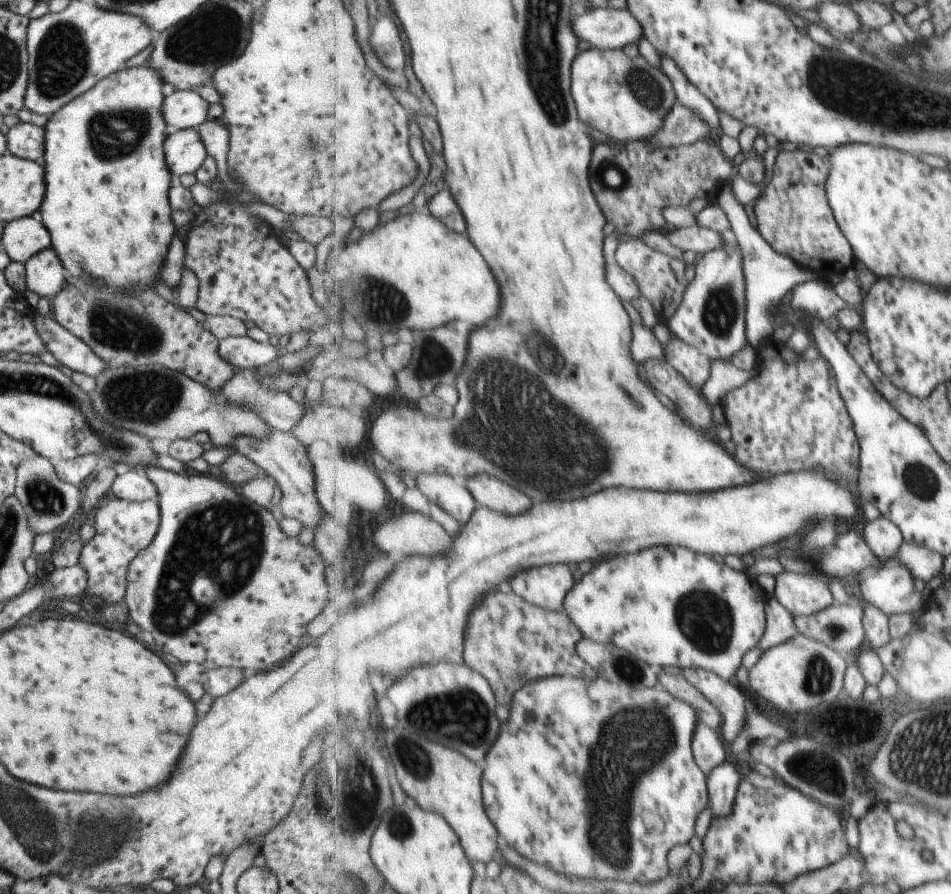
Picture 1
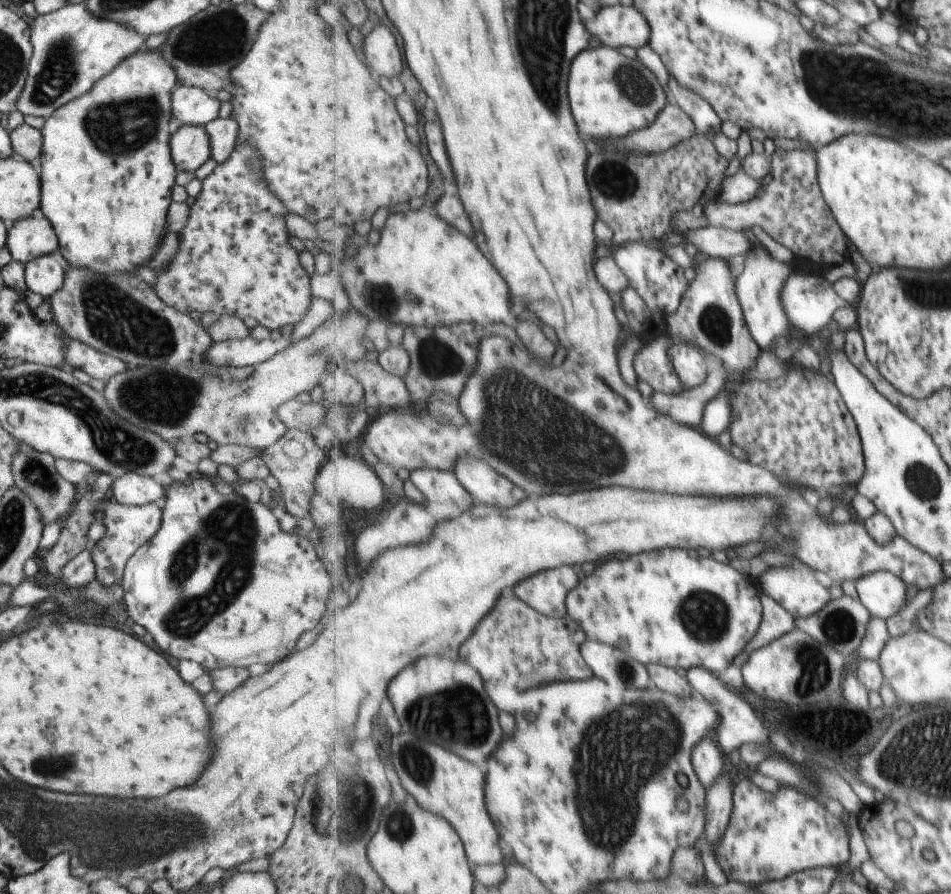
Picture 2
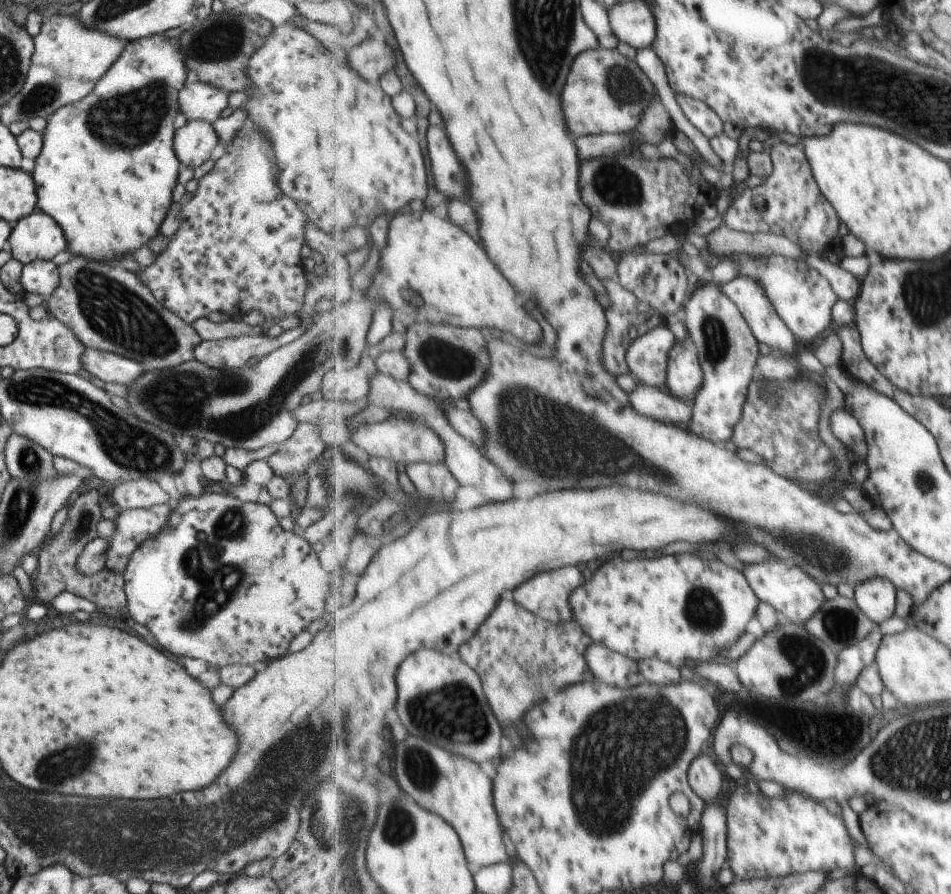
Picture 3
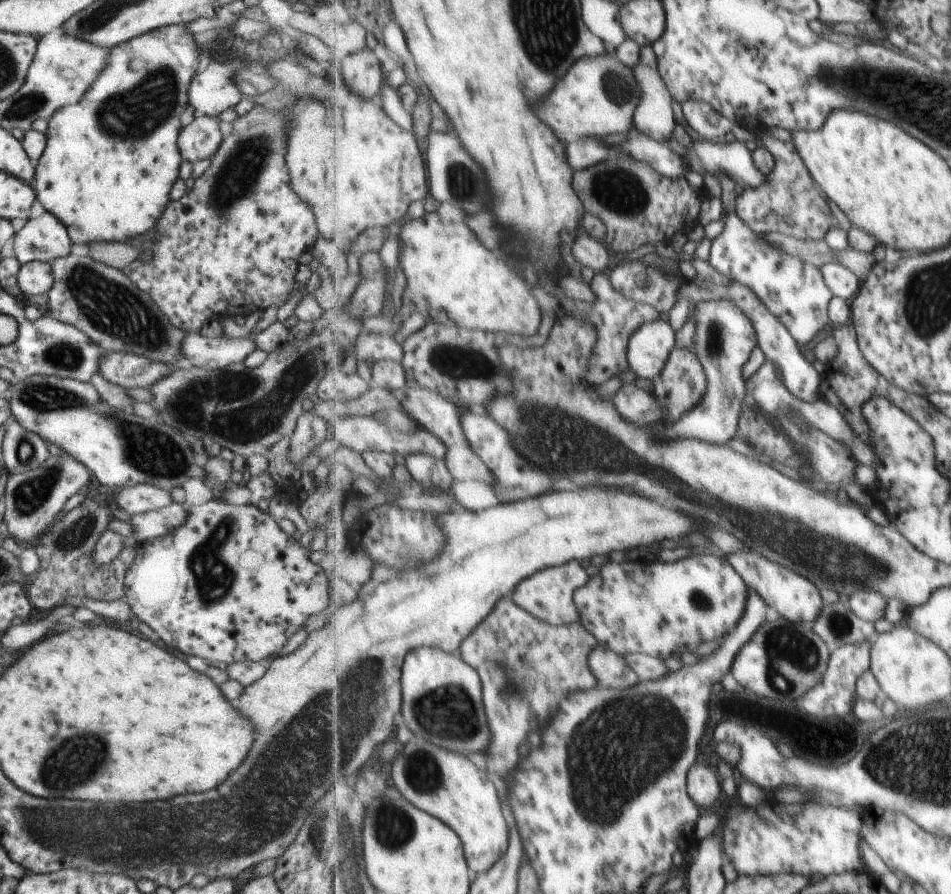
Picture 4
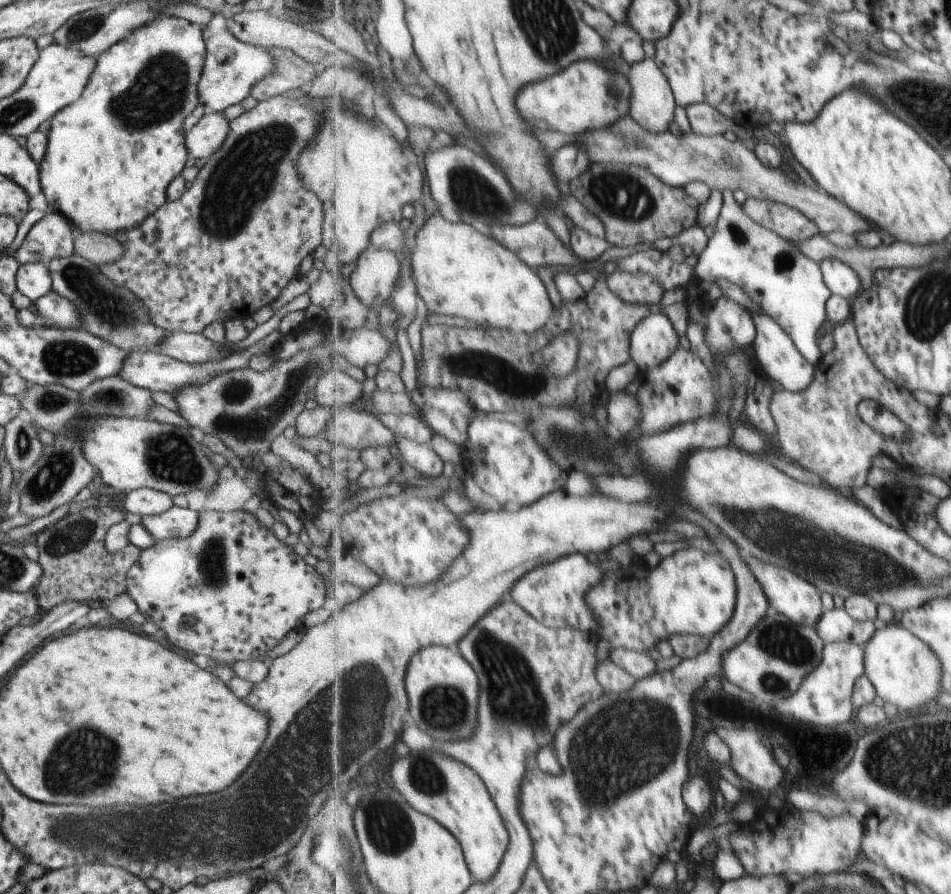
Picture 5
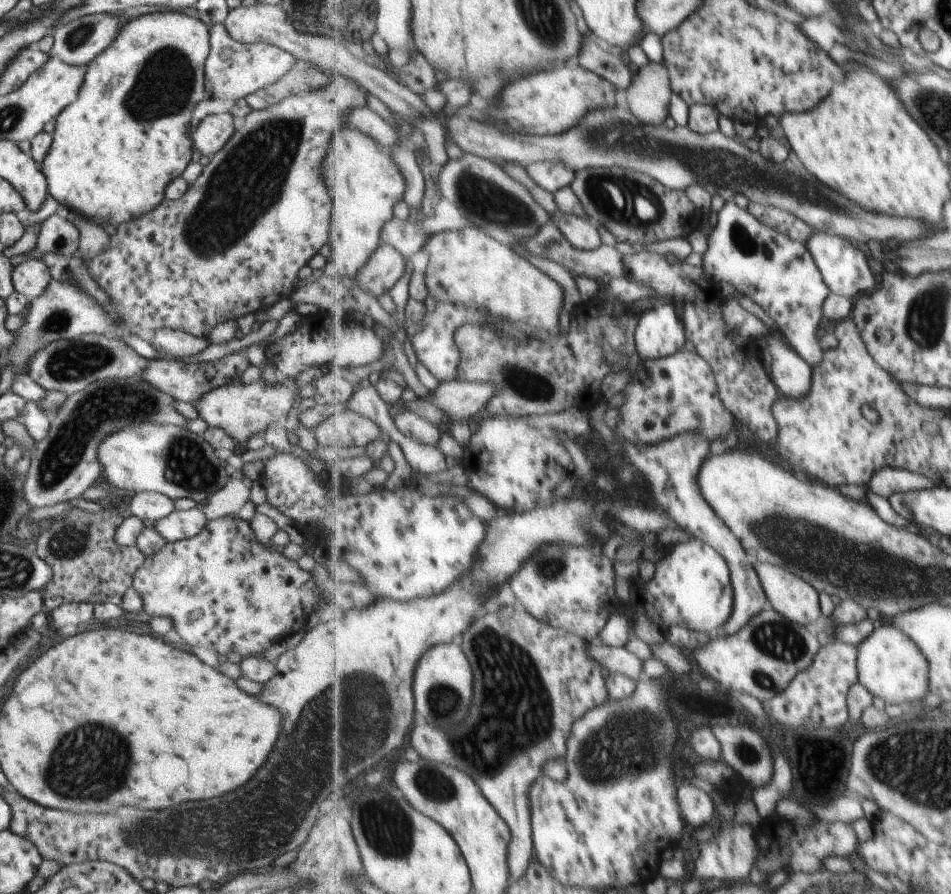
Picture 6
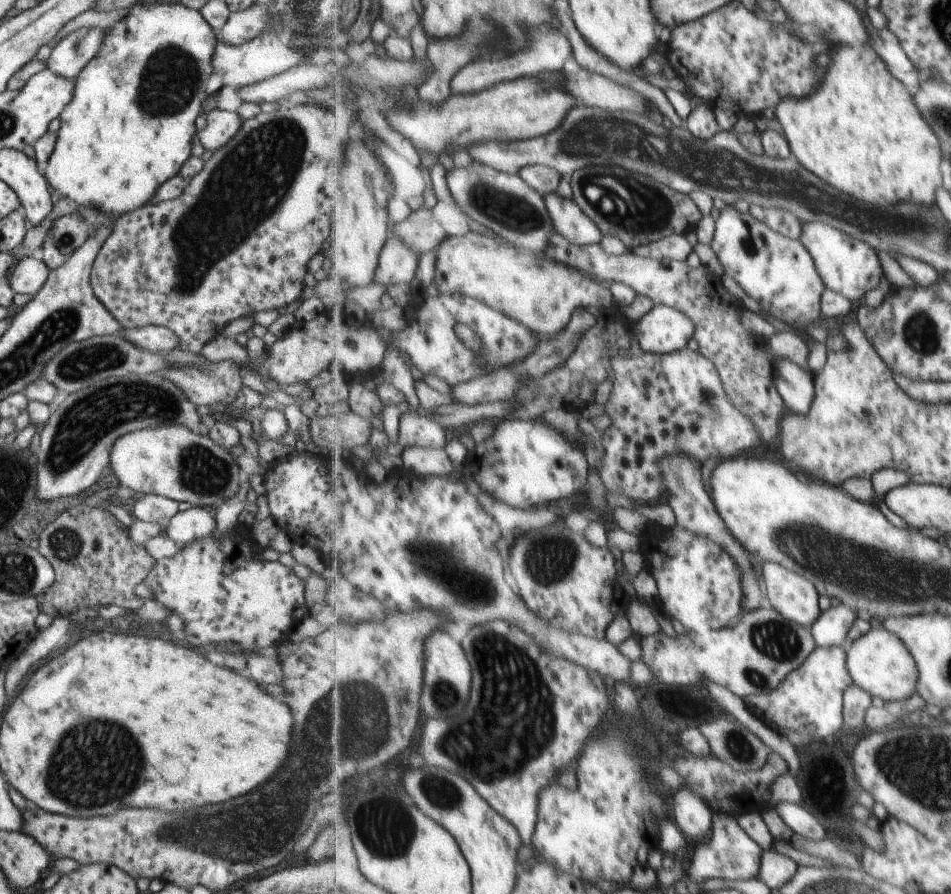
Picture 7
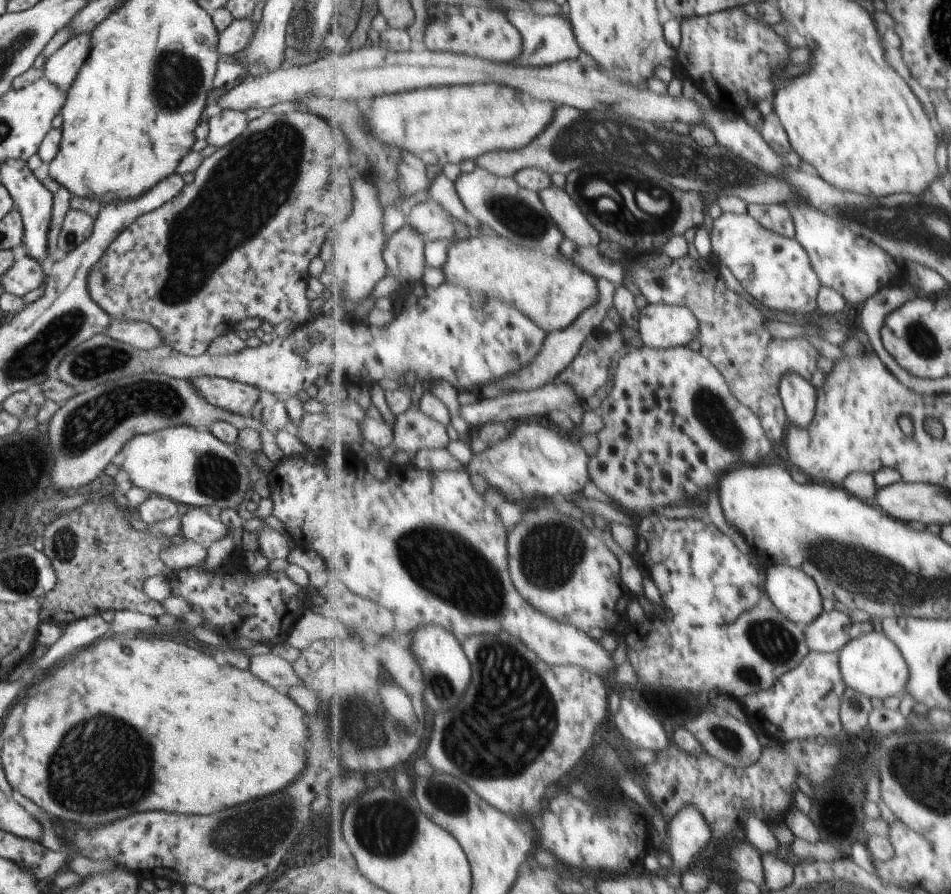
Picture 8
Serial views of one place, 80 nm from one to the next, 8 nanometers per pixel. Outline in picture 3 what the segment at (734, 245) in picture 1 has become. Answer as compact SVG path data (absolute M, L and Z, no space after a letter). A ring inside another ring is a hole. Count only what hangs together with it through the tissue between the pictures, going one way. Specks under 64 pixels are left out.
M707 279L687 298L678 317L697 348L705 371L705 384L697 394L693 420L688 428L702 437L724 443L733 436L751 381L758 373L759 341L740 308L724 293L720 284Z

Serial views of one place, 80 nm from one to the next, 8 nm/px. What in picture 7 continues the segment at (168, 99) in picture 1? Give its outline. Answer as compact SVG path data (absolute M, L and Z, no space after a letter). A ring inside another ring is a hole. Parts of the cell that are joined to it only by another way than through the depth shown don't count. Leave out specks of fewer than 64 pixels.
M263 28L259 32L259 36L255 36L255 38L251 38L251 40L239 46L229 46L229 44L221 42L217 36L217 44L215 44L215 50L213 50L213 56L211 56L211 68L213 68L212 72L223 72L221 74L222 87L231 86L237 91L243 86L271 78L275 74L286 72L293 66L310 61L307 57L303 58L299 53L290 50L284 39L275 34L275 30Z

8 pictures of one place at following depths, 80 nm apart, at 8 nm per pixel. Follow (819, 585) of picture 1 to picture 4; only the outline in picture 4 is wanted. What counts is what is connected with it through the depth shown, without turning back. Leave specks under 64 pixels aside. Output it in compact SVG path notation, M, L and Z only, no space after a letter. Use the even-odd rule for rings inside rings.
M751 550L727 555L727 560L735 567L735 570L739 571L747 586L760 594L768 606L774 608L781 617L785 617L794 623L813 625L816 618L821 614L824 601L821 598L818 586L811 582L811 579L805 578L792 568Z

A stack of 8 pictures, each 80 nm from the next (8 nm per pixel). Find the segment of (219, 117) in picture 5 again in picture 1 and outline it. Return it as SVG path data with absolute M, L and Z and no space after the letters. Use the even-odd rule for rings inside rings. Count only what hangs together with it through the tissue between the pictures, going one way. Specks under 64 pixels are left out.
M191 128L167 135L163 140L163 156L173 177L196 172L207 158L201 138Z

